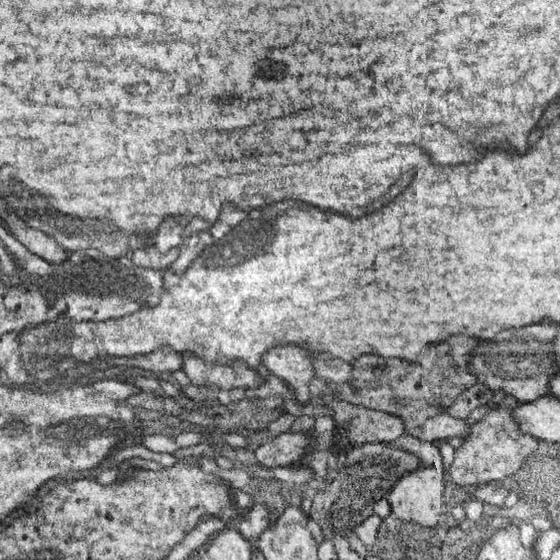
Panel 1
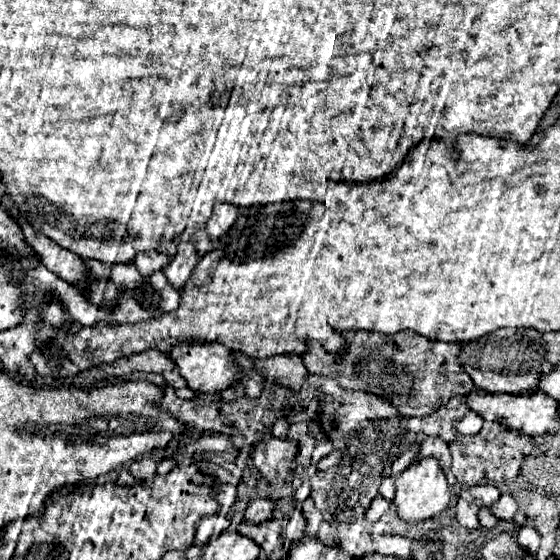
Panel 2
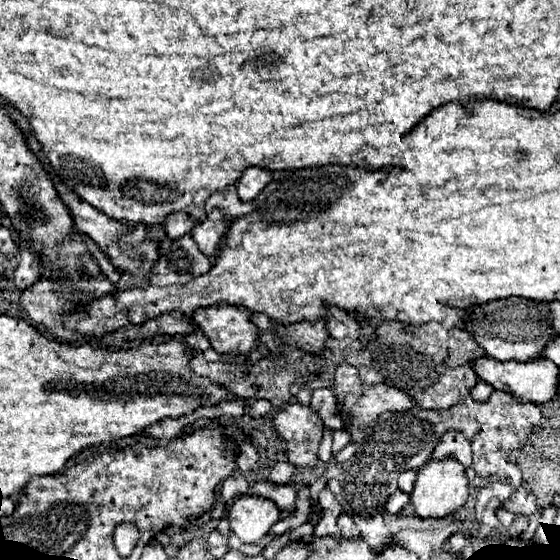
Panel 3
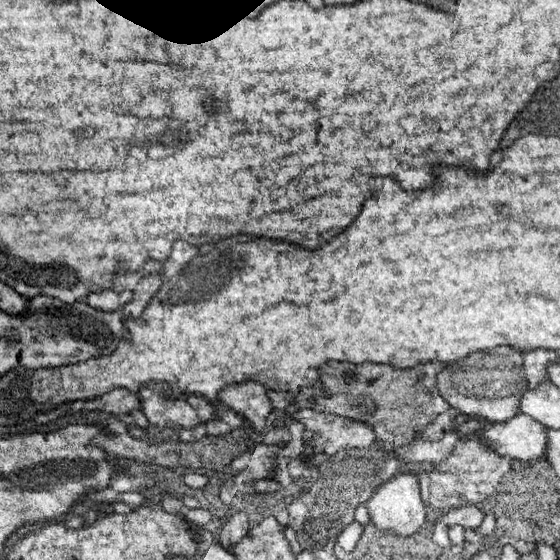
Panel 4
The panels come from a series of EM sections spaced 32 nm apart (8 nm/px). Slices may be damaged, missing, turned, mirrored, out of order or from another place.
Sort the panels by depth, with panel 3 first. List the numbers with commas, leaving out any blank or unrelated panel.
3, 2, 4, 1

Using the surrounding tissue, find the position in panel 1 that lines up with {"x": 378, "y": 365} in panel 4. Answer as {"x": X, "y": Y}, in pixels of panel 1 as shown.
{"x": 408, "y": 361}

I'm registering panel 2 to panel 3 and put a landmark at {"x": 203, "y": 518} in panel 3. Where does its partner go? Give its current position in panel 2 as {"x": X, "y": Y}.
{"x": 183, "y": 556}

